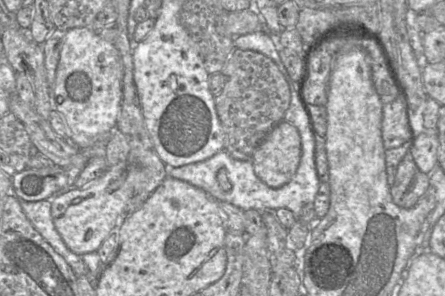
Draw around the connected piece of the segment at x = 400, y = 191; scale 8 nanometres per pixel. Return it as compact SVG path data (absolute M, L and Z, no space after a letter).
M409 150L397 167L394 184L390 187L393 202L401 208L412 208L429 188L429 176L419 170Z

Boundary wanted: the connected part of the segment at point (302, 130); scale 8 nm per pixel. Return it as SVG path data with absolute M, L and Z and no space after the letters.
M286 80L291 94L290 105L284 114L284 120L294 125L301 137L301 158L296 173L292 179L279 188L271 188L262 182L254 172L251 160L237 160L222 150L212 157L196 163L180 167L167 167L167 177L173 177L204 190L217 201L225 201L242 210L258 211L287 208L298 219L304 205L313 203L319 189L319 177L315 163L315 132L306 105L297 95L296 83Z

